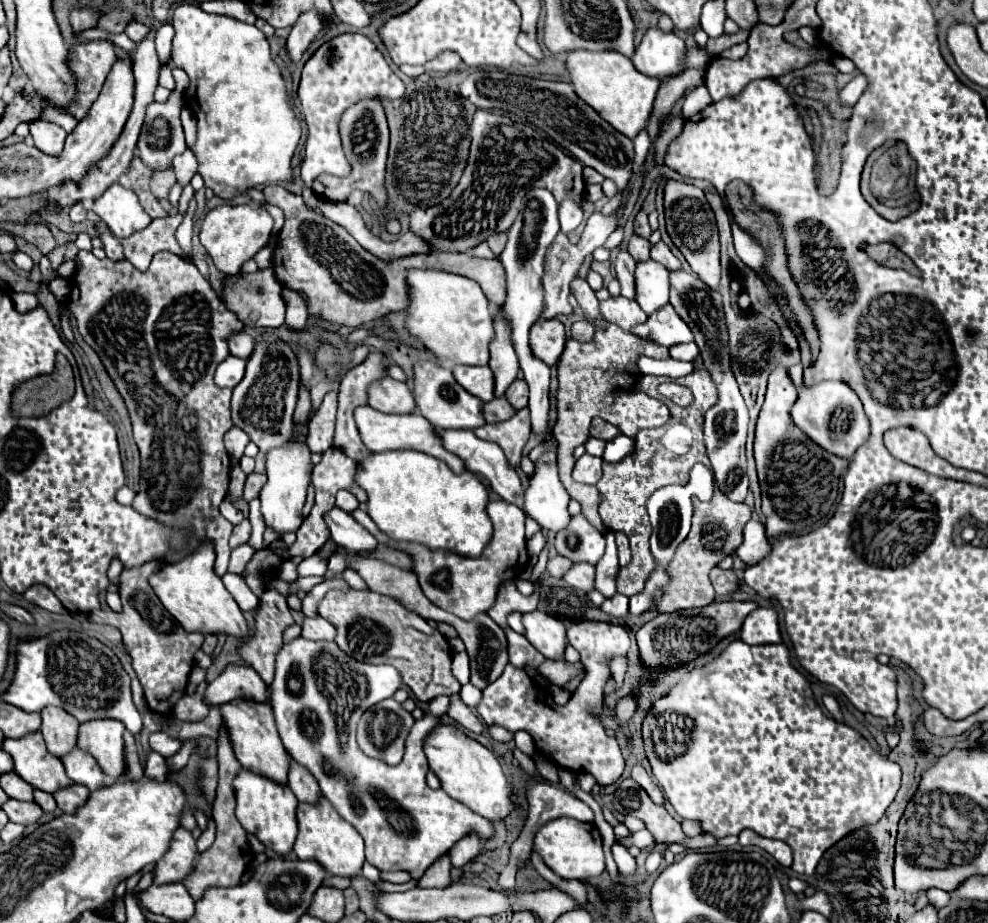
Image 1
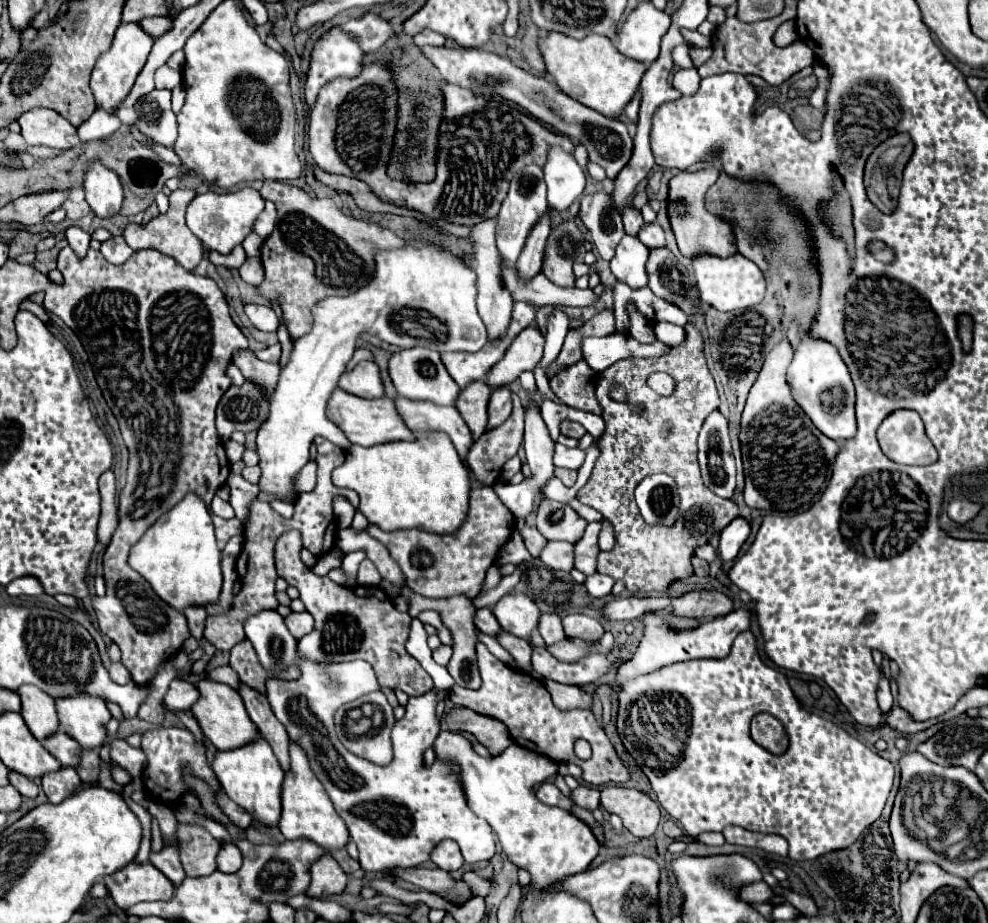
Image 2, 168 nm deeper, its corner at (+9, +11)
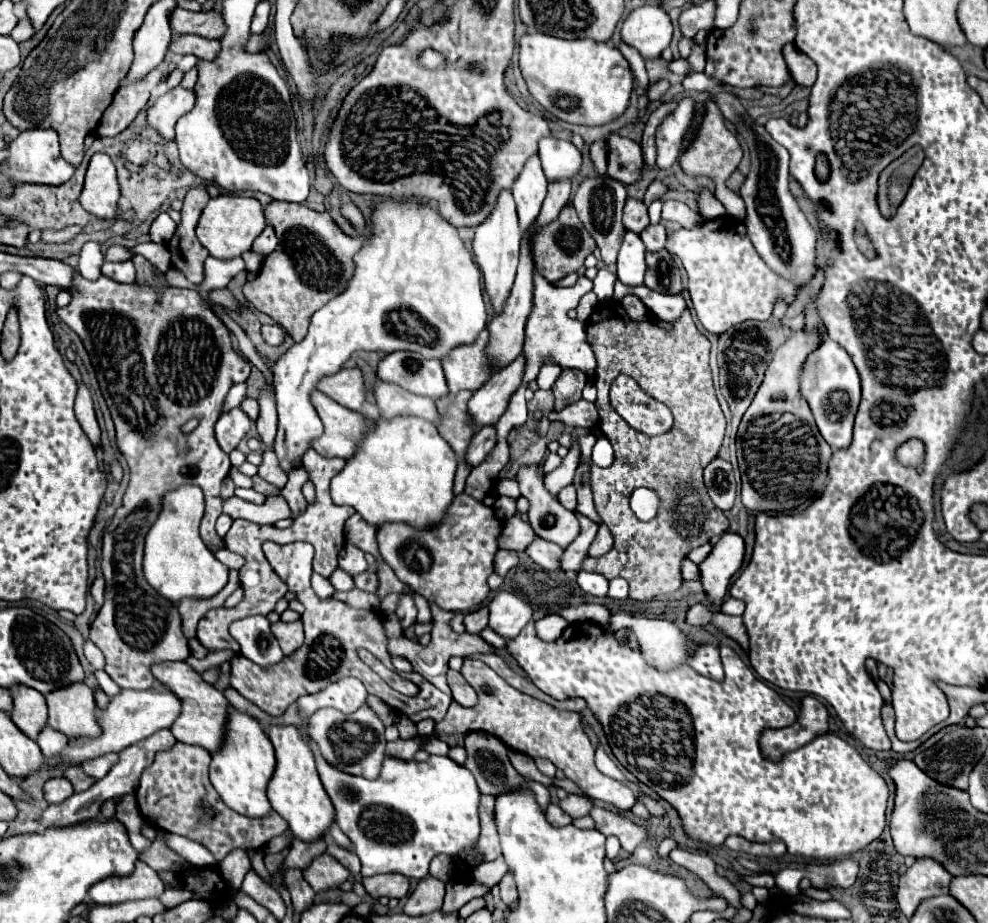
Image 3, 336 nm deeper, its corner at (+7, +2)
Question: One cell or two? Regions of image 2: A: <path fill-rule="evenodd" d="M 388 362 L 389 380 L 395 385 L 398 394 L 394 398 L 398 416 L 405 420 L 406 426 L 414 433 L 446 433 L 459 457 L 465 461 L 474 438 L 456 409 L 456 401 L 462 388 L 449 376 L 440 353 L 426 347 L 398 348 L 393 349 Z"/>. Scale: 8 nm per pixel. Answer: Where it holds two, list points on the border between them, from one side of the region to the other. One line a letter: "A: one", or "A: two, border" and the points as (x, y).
A: two, border (398, 396), (408, 397), (416, 401), (427, 400), (435, 404), (455, 406)

